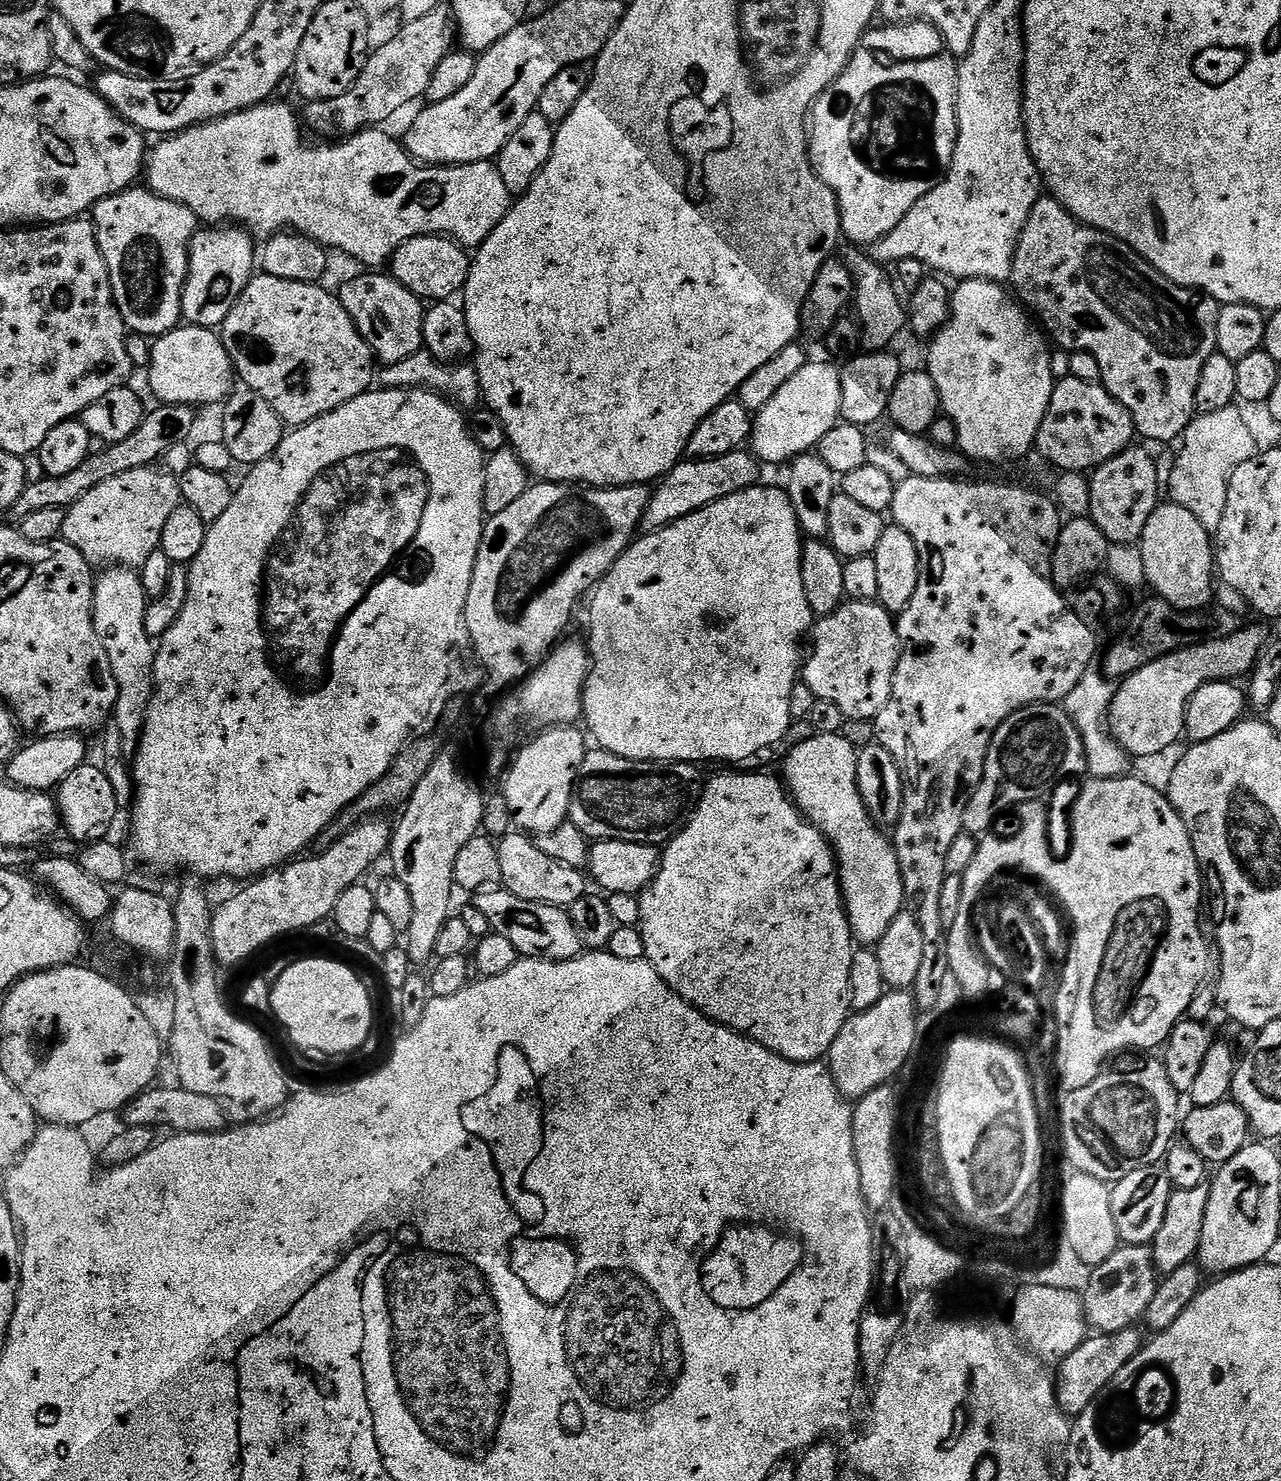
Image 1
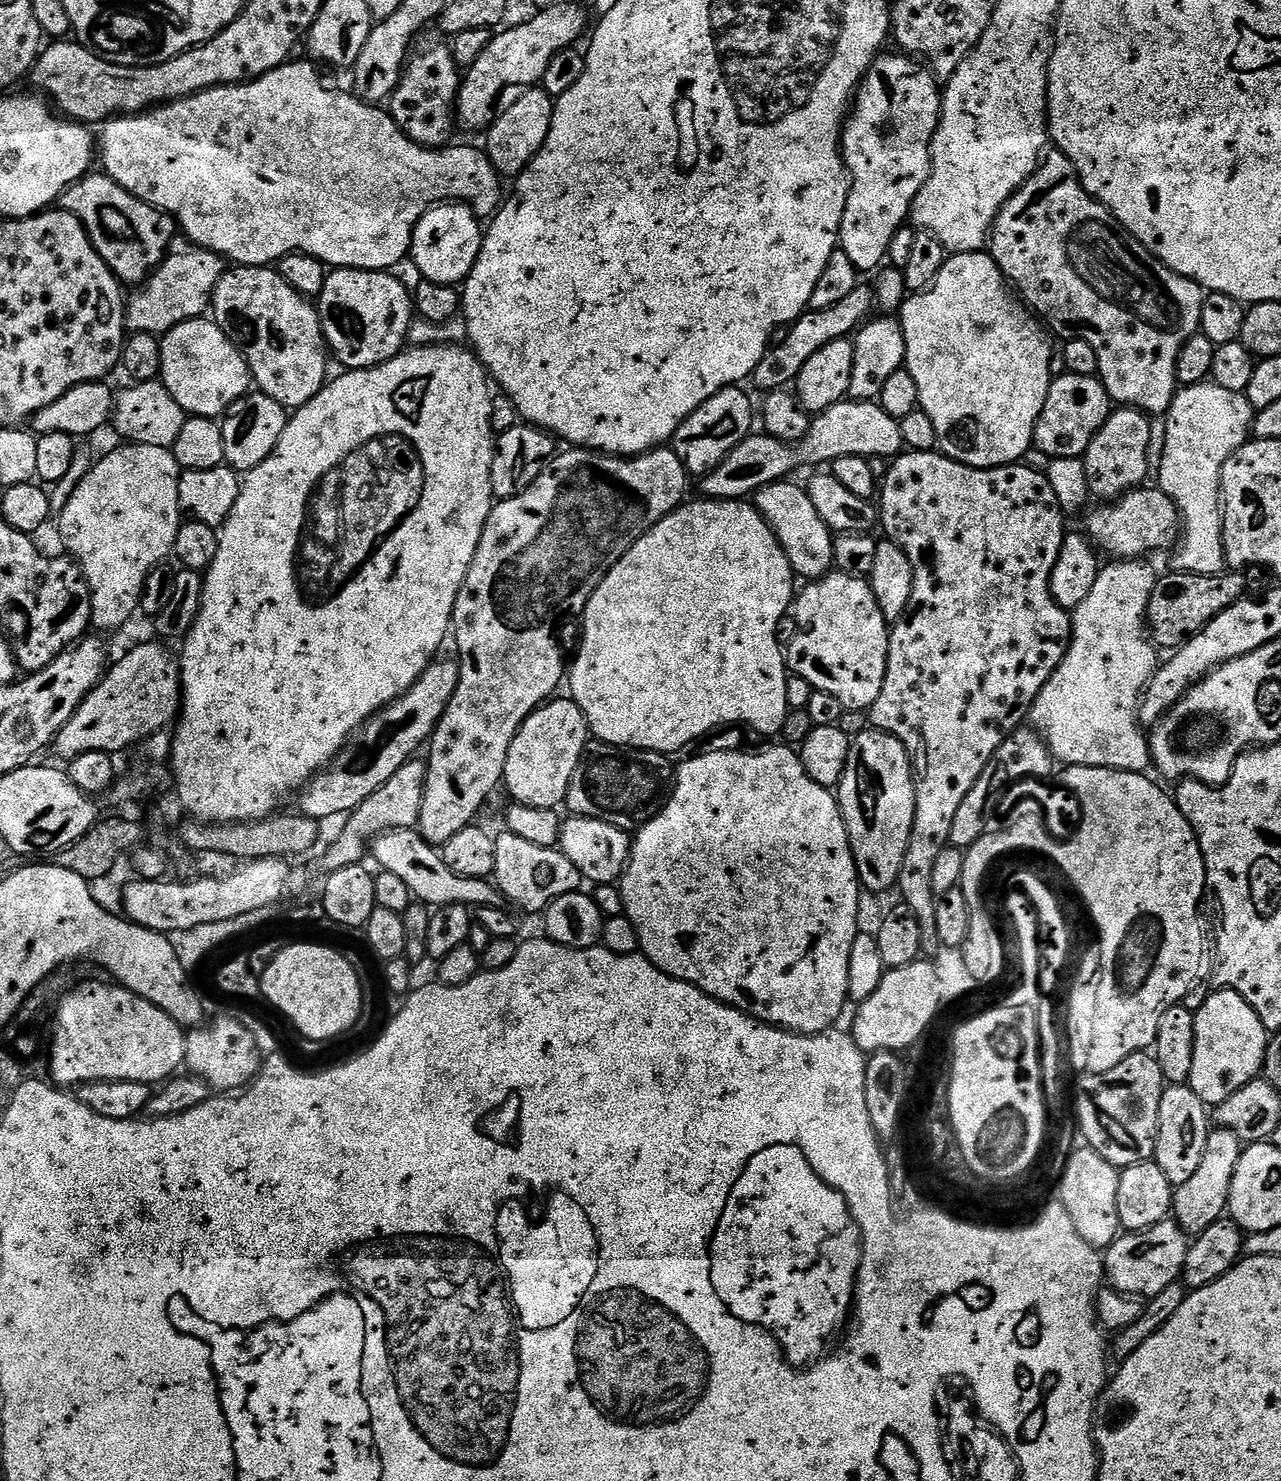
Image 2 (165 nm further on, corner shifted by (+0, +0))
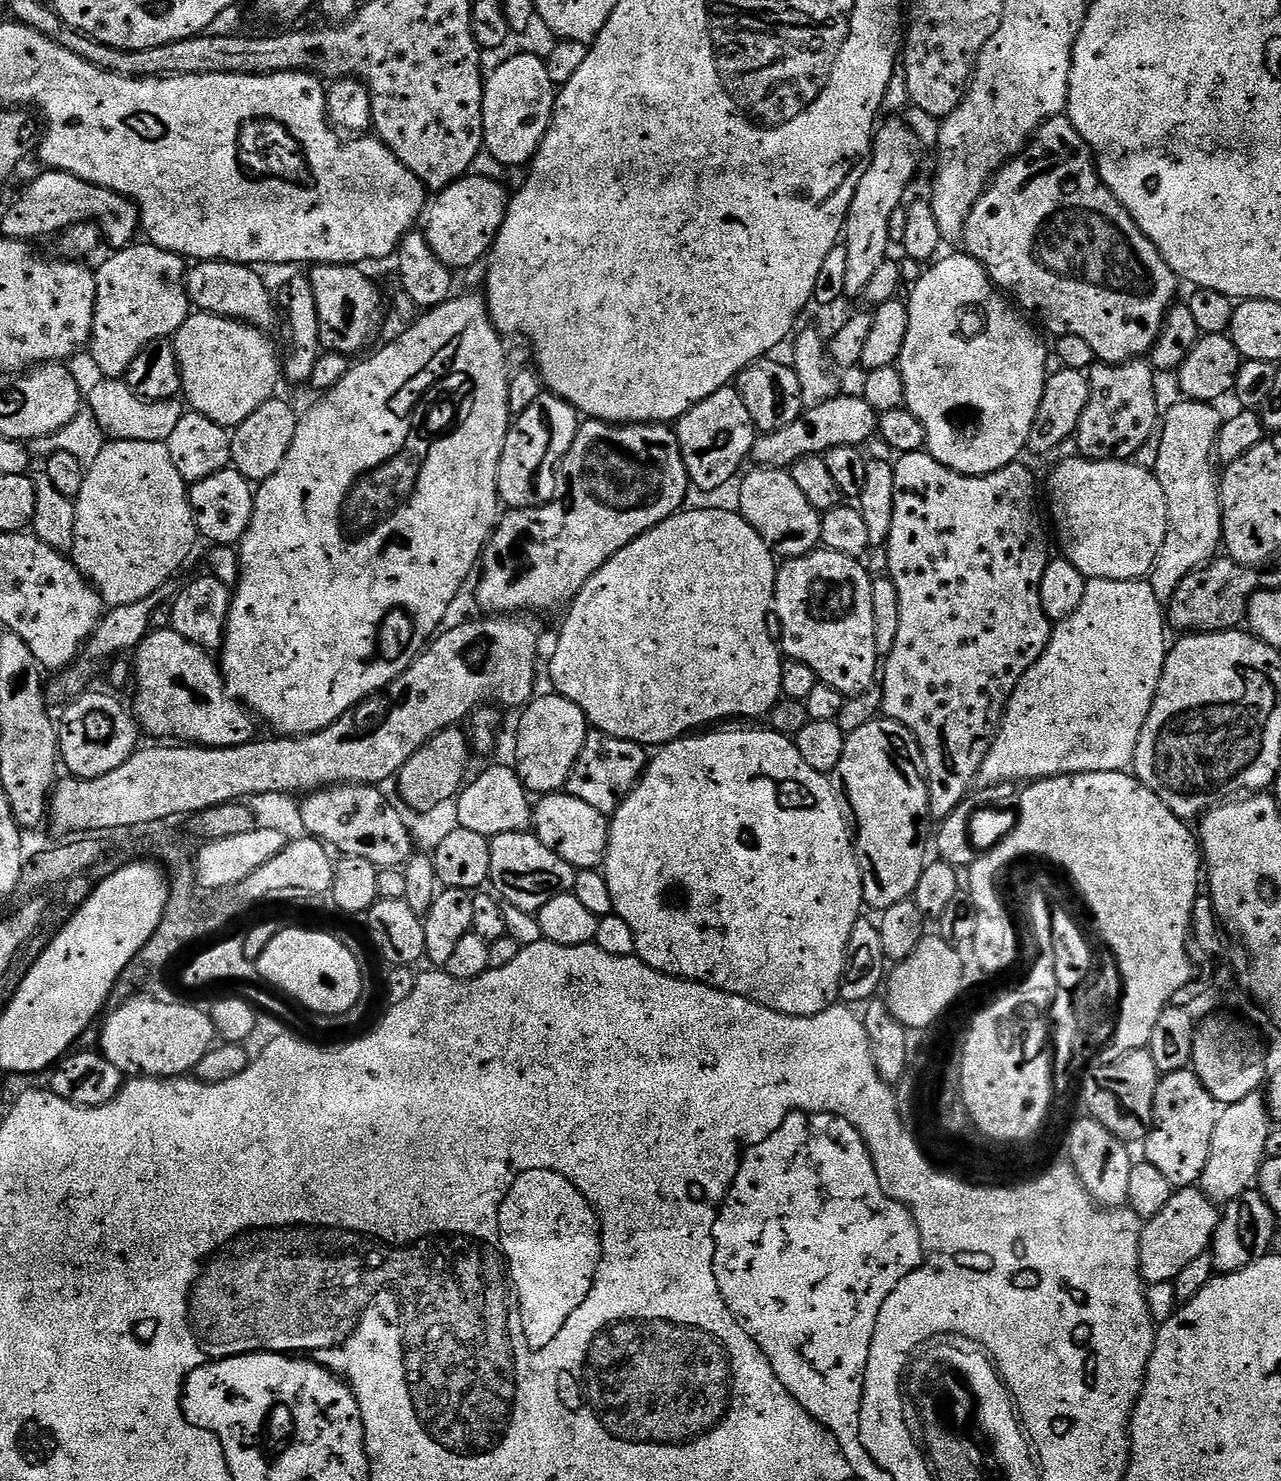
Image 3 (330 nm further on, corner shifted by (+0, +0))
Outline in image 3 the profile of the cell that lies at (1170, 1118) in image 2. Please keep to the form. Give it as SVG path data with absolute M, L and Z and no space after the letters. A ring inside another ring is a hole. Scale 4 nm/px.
M1192 1070L1183 1072L1170 1072L1160 1077L1160 1083L1156 1086L1154 1094L1154 1106L1152 1107L1152 1123L1148 1129L1148 1135L1143 1141L1143 1159L1147 1163L1158 1166L1162 1174L1173 1186L1192 1186L1197 1183L1203 1172L1209 1171L1208 1155L1210 1154L1210 1142L1214 1134L1216 1117L1218 1115L1218 1103L1207 1092L1206 1086L1200 1081L1199 1077Z

